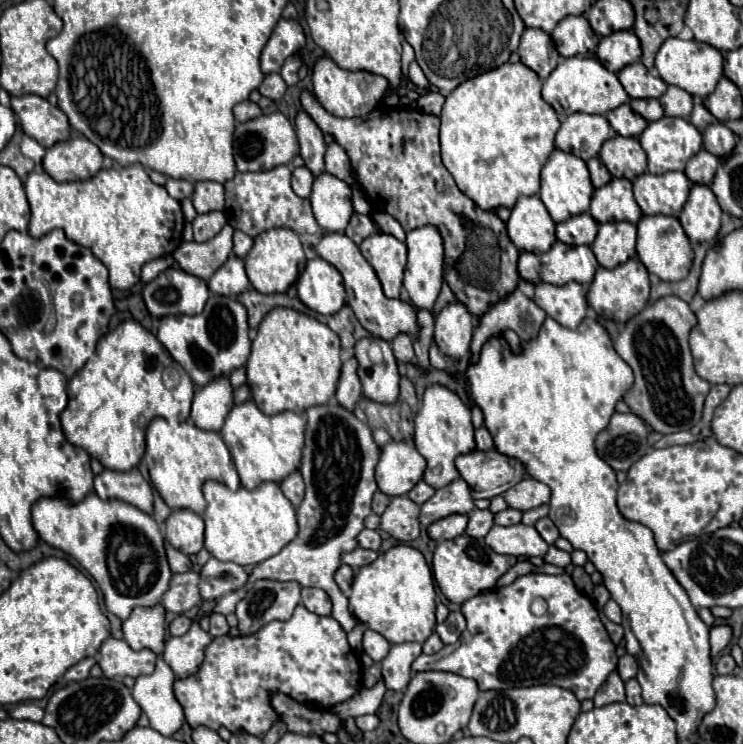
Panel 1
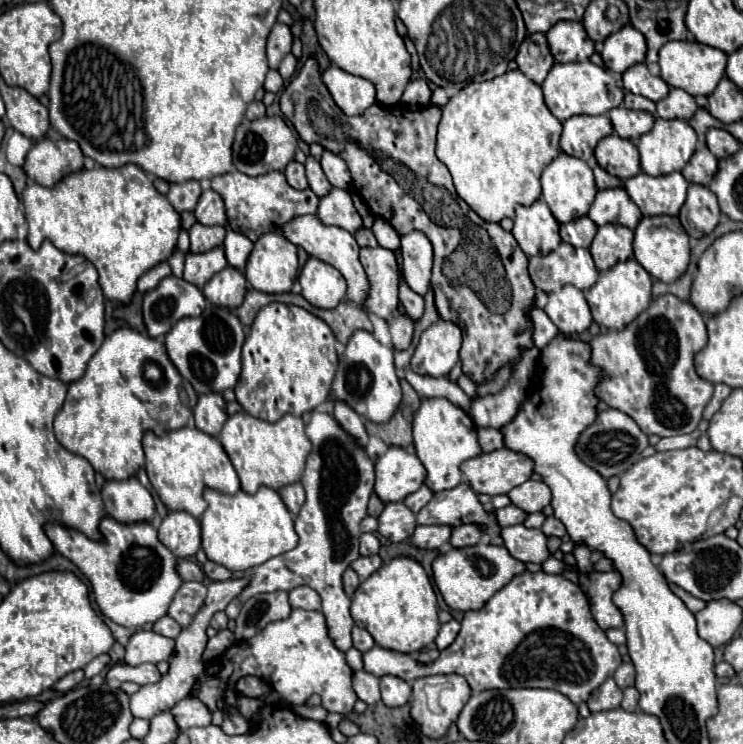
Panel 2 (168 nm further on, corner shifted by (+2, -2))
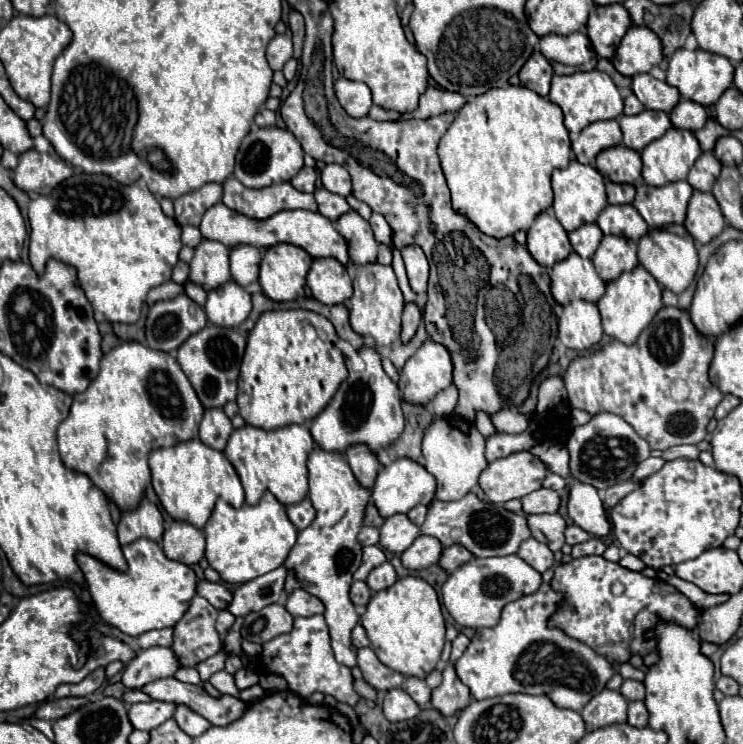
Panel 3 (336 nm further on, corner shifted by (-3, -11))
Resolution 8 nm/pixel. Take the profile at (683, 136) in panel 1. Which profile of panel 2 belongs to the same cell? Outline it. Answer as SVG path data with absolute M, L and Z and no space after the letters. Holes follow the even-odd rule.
M656 119L652 131L640 137L640 169L646 175L682 171L696 149L696 133L682 119Z

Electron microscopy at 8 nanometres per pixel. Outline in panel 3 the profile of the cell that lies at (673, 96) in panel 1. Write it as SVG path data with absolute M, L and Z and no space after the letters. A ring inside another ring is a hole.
M679 100L679 104L669 112L671 124L675 128L683 128L683 130L699 130L703 128L705 120L707 120L707 112L701 104L691 102L691 100Z

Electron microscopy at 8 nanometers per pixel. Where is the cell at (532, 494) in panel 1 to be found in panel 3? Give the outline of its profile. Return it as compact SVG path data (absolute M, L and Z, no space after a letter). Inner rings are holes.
M539 488L539 490L523 496L521 502L523 502L525 514L543 514L543 512L557 512L561 498L555 490Z

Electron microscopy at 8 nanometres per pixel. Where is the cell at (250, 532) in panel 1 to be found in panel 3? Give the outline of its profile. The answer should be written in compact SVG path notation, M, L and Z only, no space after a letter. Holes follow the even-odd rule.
M265 492L261 502L255 504L255 506L243 504L241 508L233 508L225 500L217 500L217 506L215 506L209 522L205 524L203 532L205 532L205 538L207 538L205 558L207 558L209 566L215 568L221 574L221 578L229 584L243 584L243 582L249 582L257 576L263 576L263 574L279 568L285 562L285 558L289 556L295 542L297 542L297 528L287 518L285 506L271 492Z

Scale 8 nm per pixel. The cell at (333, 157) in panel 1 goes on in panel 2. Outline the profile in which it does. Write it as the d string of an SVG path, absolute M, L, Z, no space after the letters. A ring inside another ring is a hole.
M324 151L320 165L322 165L322 171L326 173L328 181L332 183L332 187L340 187L340 189L350 187L350 173L348 173L348 167L342 157L338 157L330 151Z

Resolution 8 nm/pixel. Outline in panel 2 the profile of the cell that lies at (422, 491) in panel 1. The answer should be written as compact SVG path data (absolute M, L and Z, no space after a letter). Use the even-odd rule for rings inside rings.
M422 485L416 493L412 493L412 495L408 495L408 497L404 499L404 505L406 505L412 513L418 513L430 499L432 499L432 491L430 491L426 485Z

